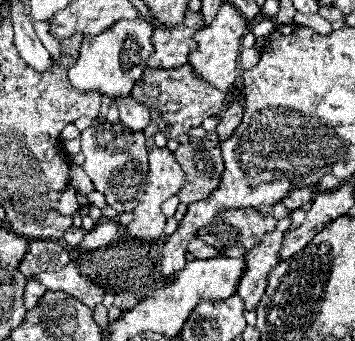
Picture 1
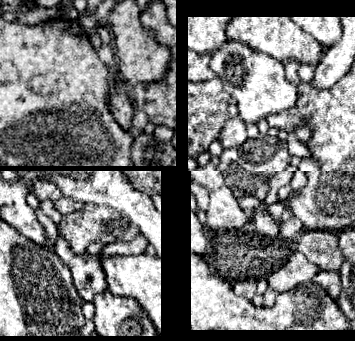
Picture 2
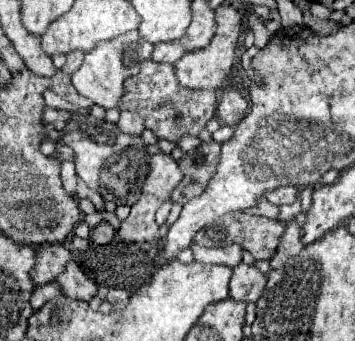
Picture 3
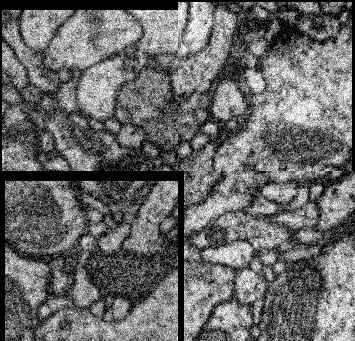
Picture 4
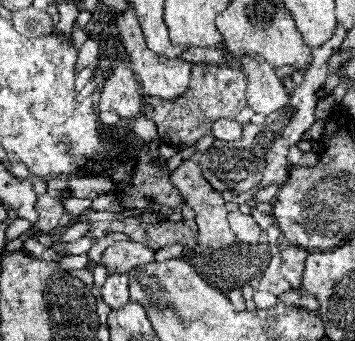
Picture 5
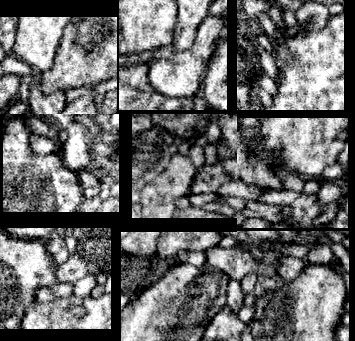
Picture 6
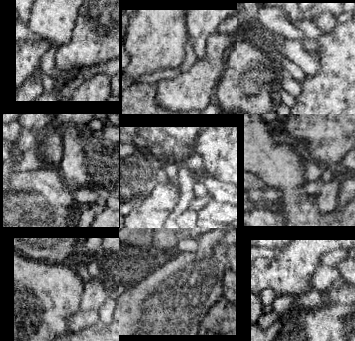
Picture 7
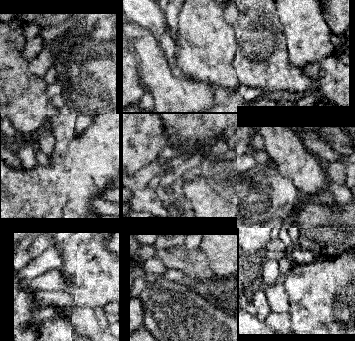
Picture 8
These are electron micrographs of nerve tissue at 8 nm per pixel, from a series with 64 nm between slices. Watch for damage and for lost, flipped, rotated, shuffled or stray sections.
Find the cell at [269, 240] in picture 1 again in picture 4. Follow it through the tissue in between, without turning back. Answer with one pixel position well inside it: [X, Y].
[315, 316]

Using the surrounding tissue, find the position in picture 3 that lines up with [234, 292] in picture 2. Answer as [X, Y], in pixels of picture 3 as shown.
[133, 303]

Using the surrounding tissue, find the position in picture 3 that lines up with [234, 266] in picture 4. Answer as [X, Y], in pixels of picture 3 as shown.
[228, 266]

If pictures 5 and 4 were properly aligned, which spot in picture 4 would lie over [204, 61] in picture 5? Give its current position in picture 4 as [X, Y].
[151, 70]

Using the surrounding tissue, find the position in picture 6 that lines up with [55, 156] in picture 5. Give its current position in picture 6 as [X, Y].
[292, 160]

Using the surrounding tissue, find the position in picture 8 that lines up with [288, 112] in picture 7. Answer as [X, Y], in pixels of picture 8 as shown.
[65, 108]

